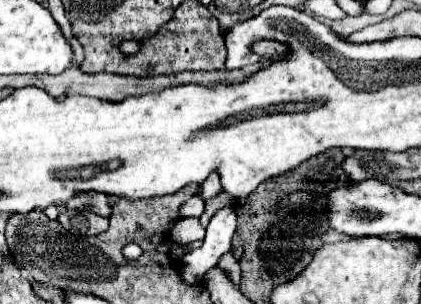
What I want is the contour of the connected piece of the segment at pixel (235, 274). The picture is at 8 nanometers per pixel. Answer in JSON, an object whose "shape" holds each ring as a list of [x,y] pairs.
{"shape":[[[228,252],[227,254],[224,254],[221,257],[220,261],[218,262],[218,266],[226,272],[230,280],[235,285],[240,286],[242,272],[241,272],[240,264],[234,258],[232,252]]]}

